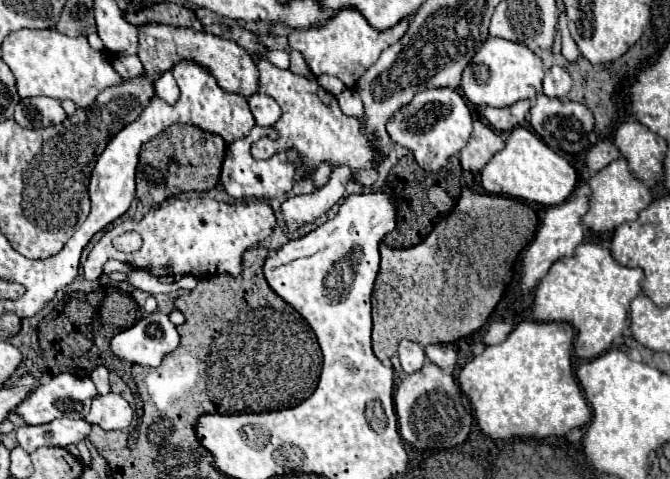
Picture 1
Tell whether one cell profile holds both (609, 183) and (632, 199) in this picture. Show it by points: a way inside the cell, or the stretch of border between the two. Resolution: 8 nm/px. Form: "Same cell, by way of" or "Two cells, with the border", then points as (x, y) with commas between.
Same cell, by way of (630, 200)

